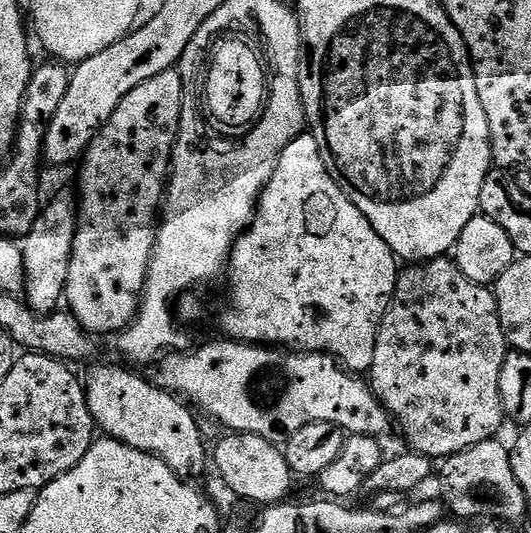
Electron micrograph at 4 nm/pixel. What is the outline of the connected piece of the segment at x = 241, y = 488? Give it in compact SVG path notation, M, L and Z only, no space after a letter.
M224 433L224 438L213 446L213 462L232 490L236 499L247 499L258 504L279 504L291 490L293 475L286 453L276 443L265 440L260 434Z

